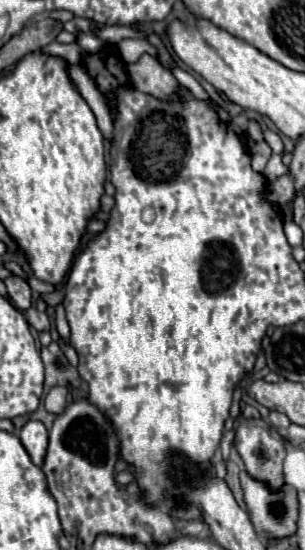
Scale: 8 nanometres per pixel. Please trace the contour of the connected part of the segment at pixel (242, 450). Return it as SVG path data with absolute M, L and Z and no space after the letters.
M242 420L234 448L252 478L266 480L270 488L280 488L284 482L282 460L286 456L286 442L278 432L268 432L268 428L264 420Z

